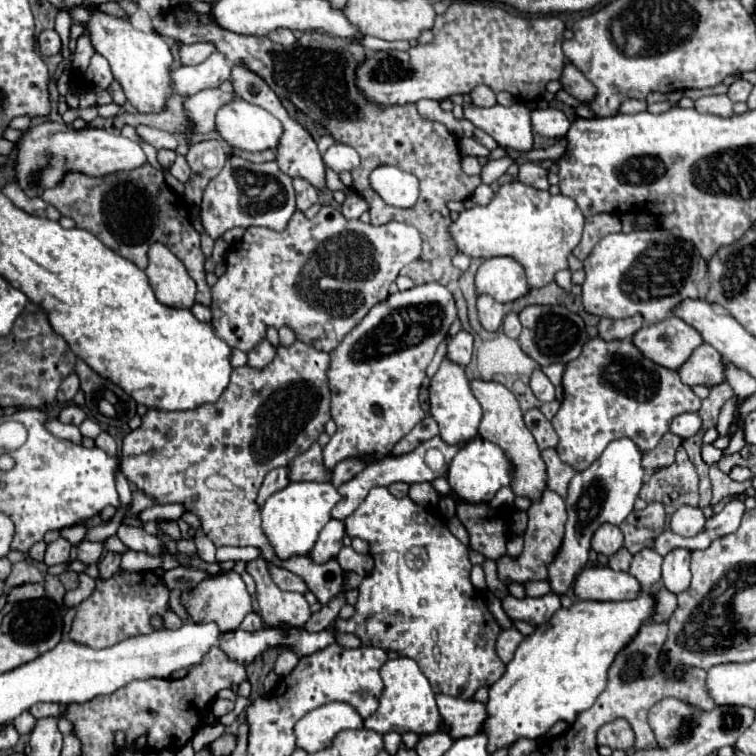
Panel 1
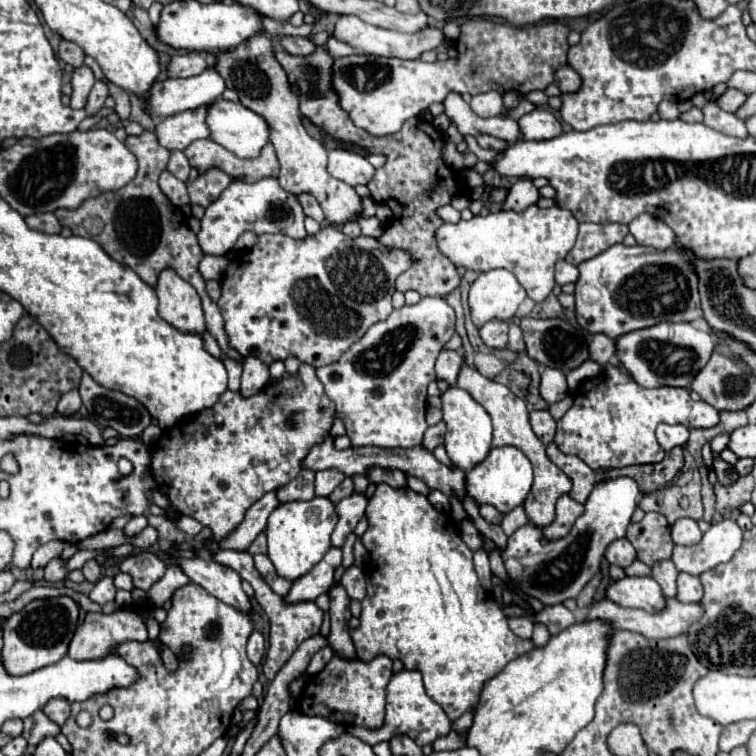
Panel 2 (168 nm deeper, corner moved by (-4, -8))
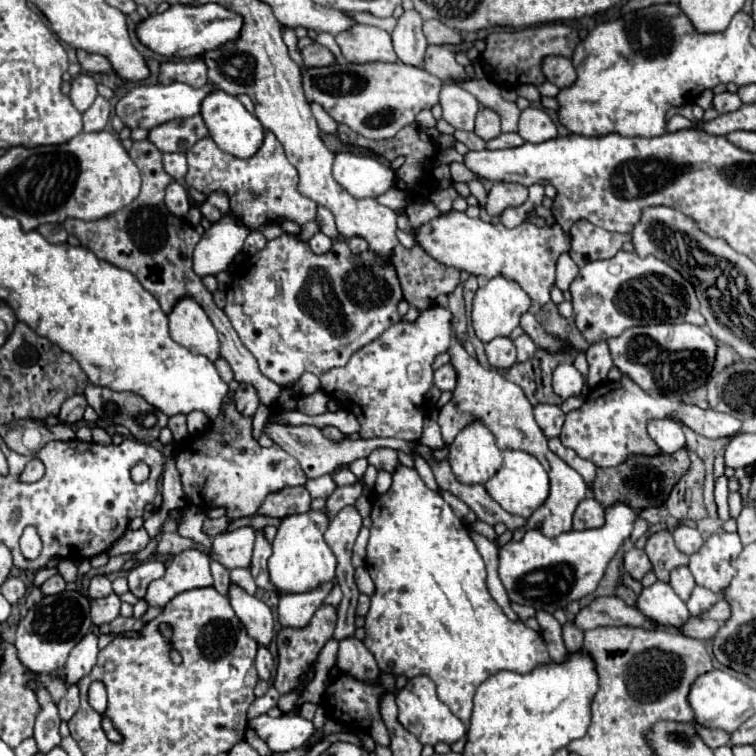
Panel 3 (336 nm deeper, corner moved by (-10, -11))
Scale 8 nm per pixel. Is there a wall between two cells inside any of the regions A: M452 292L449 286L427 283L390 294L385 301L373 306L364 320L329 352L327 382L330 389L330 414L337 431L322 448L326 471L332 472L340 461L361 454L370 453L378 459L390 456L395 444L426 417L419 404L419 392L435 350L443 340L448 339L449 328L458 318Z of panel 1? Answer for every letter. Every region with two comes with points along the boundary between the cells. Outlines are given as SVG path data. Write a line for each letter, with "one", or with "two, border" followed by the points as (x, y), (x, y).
A: one

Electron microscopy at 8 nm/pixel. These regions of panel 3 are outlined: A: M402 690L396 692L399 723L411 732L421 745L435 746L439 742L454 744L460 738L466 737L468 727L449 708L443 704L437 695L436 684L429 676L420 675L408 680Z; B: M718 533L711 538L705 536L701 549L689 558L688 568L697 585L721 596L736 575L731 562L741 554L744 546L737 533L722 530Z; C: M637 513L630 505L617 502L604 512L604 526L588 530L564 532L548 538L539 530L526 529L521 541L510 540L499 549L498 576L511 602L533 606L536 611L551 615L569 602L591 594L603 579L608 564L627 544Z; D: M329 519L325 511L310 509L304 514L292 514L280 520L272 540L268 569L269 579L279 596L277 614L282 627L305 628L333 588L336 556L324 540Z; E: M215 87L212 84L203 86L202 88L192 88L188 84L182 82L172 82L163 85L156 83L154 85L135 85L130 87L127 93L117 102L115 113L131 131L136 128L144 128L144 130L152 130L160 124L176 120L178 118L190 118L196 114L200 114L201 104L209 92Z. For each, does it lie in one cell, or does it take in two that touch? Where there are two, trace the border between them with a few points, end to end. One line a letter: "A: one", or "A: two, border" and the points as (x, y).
A: one
B: one
C: one
D: two, border (333, 581), (323, 583), (309, 591), (283, 593), (279, 597)
E: one

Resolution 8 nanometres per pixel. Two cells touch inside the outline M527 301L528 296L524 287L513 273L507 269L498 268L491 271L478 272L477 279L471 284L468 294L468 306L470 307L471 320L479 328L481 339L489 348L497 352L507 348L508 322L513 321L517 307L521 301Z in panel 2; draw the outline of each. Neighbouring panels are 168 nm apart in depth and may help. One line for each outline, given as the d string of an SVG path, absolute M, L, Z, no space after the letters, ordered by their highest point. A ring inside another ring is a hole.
M507 269L478 272L468 294L471 320L478 328L493 319L513 321L523 299L527 301L527 292Z
M493 319L484 323L479 328L479 333L485 345L488 345L489 348L493 348L498 352L507 348L508 328L508 321Z

